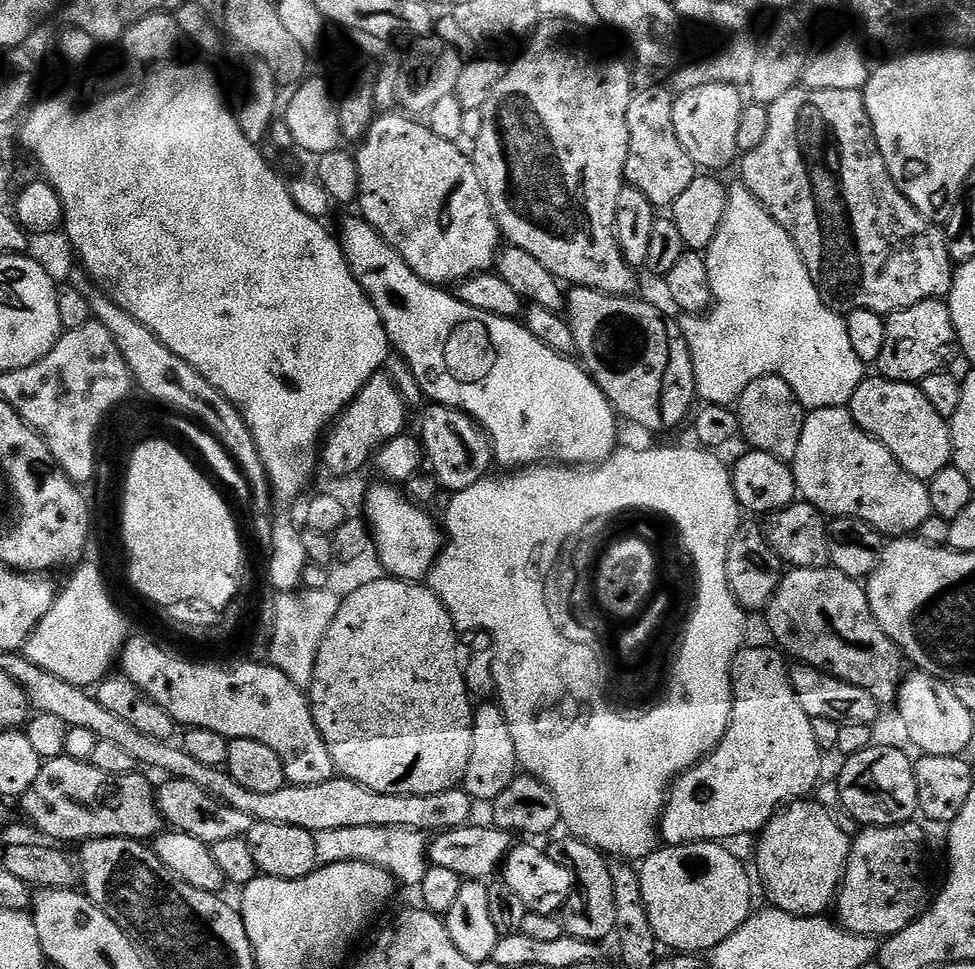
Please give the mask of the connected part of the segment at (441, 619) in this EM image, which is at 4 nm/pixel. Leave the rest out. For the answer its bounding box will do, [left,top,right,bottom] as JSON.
[310,578,474,794]

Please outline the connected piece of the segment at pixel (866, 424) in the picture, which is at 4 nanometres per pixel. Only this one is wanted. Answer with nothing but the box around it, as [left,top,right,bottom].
[850,374,952,481]

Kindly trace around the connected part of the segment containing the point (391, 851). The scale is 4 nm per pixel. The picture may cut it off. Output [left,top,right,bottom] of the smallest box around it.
[315,826,430,890]

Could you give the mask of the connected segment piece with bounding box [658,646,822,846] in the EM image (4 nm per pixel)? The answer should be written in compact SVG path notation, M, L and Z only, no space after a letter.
M741 647L735 658L732 659L732 717L728 723L726 734L720 739L714 751L709 752L704 759L697 762L692 768L689 768L687 772L683 772L682 775L676 777L666 793L664 810L660 814L660 826L658 829L659 839L665 845L675 846L678 844L721 842L736 834L759 833L781 808L795 801L811 797L813 795L811 792L815 790L816 783L820 780L820 756L822 756L822 750L818 746L818 742L814 742L812 717L806 714L806 710L802 710L802 702L798 702L796 697L796 691L792 685L792 677L790 675L790 664L786 659L785 653L777 650L775 647L772 647L773 649L748 647Z

